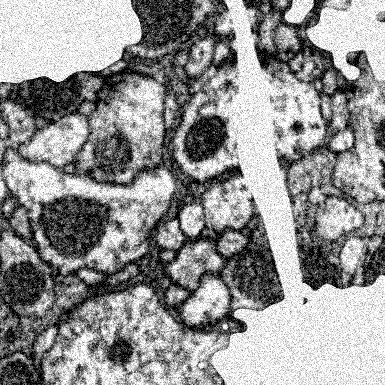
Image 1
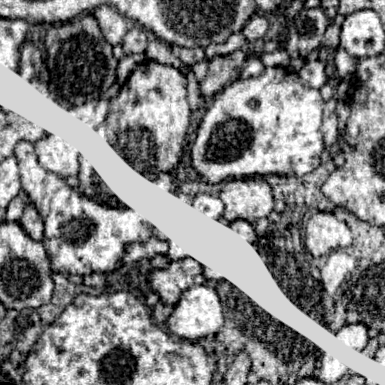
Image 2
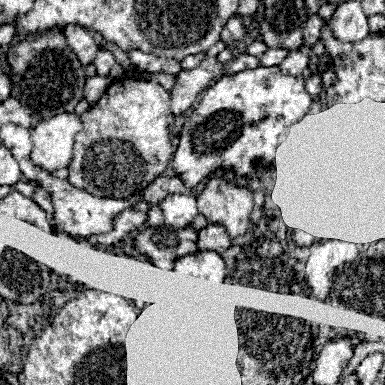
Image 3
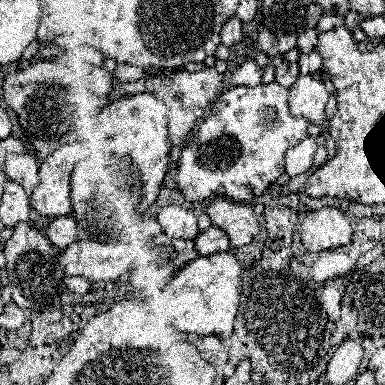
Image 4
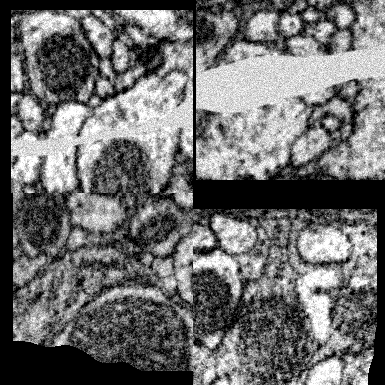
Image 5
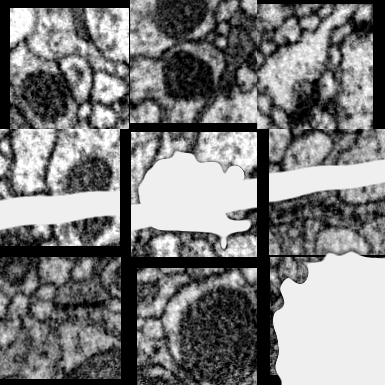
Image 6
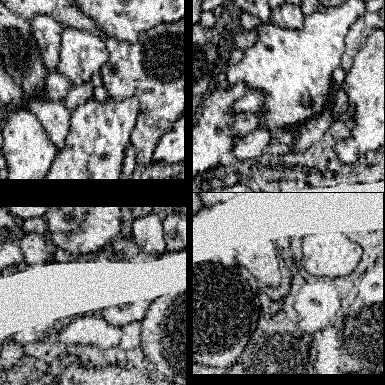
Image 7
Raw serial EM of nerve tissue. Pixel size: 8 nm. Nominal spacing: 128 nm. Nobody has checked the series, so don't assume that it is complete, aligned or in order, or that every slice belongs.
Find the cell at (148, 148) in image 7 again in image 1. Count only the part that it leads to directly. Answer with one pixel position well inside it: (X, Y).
(201, 55)

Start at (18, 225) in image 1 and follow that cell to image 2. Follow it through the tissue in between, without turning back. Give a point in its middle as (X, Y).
(31, 222)

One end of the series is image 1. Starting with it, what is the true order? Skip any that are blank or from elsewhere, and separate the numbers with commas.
1, 2, 3, 4, 5, 6, 7

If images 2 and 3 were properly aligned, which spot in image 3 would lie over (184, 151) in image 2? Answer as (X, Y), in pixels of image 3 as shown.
(169, 151)

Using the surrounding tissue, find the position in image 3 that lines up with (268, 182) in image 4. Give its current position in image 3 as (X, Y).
(264, 162)

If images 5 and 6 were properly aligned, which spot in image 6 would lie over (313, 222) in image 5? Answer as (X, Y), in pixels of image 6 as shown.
(329, 226)

